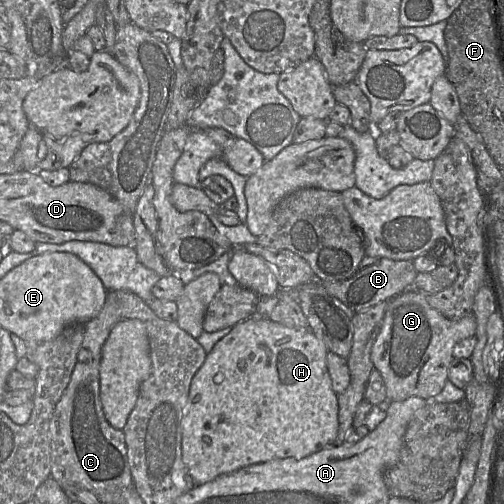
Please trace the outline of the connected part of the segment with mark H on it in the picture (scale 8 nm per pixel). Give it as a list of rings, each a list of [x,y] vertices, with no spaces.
[[[252,316],[232,327],[194,375],[181,422],[182,460],[195,486],[244,467],[276,459],[303,459],[334,445],[338,400],[326,365],[328,350],[309,329],[293,329]]]

